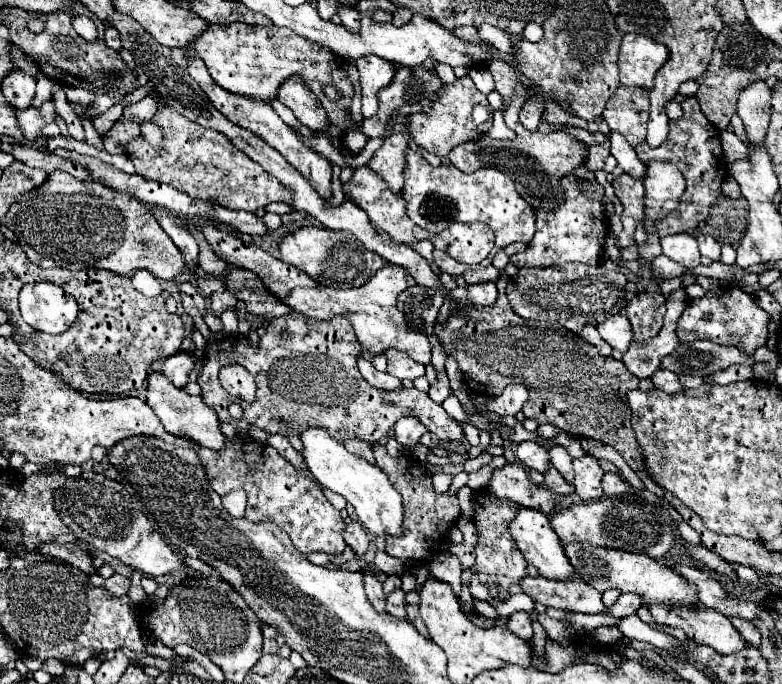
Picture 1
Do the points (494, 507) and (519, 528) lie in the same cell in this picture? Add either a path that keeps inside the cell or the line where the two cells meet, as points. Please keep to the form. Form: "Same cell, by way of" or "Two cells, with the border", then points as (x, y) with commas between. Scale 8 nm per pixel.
Two cells, with the border (520, 506), (515, 518), (509, 523), (509, 533), (528, 564)

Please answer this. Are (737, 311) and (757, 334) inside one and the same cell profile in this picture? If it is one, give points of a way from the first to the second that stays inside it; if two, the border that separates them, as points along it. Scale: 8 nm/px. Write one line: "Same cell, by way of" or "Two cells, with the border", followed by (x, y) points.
Same cell, by way of (750, 322)

